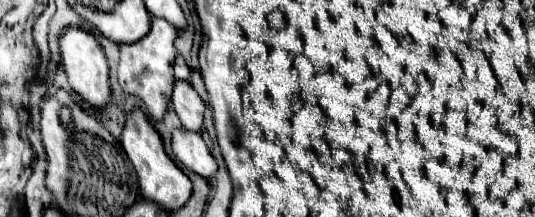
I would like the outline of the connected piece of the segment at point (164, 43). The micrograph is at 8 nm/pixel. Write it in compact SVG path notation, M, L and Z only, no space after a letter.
M151 17L149 33L137 43L121 43L121 61L119 61L119 85L125 93L139 97L147 105L147 115L151 121L163 119L163 113L169 107L171 91L173 91L173 69L171 63L175 59L173 41L177 37L177 29L171 27L165 19Z

